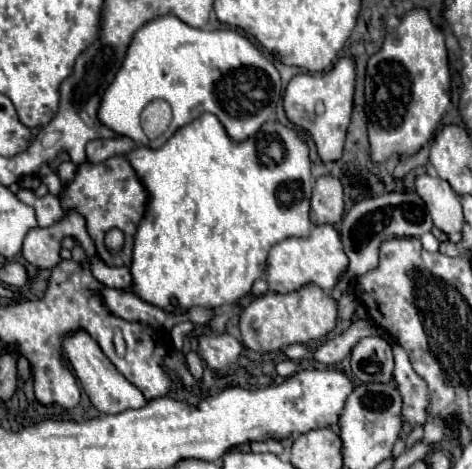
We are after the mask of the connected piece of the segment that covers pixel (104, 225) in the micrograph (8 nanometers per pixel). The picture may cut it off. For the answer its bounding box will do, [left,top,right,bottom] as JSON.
[61,156,147,266]

